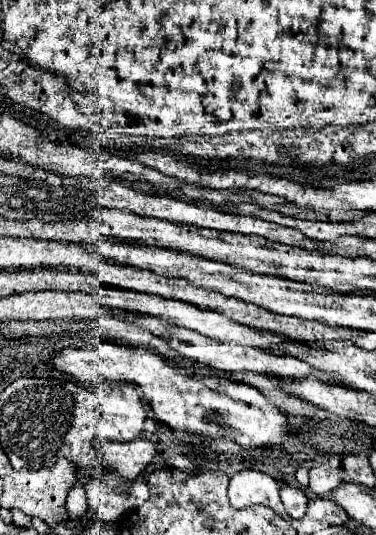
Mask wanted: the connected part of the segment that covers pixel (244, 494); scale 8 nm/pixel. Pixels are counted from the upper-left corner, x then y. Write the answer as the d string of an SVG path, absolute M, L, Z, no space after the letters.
M242 470L230 478L228 498L234 508L246 508L254 504L268 504L276 510L282 518L288 518L280 496L278 496L278 482L262 472L256 470Z

